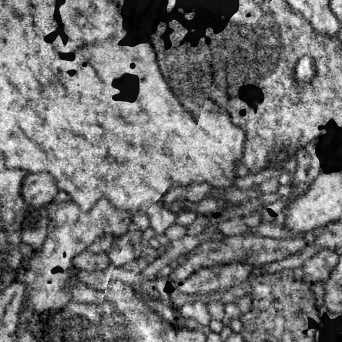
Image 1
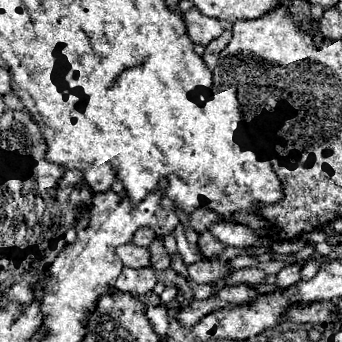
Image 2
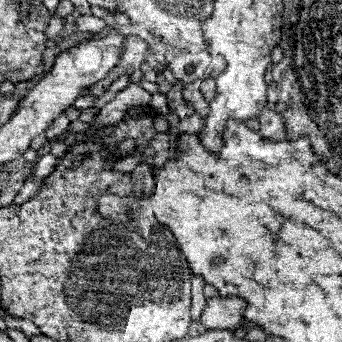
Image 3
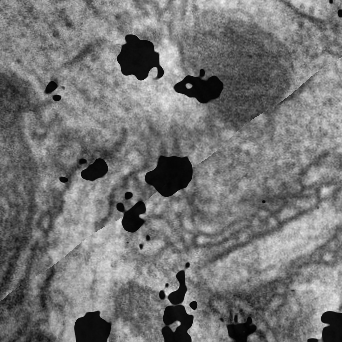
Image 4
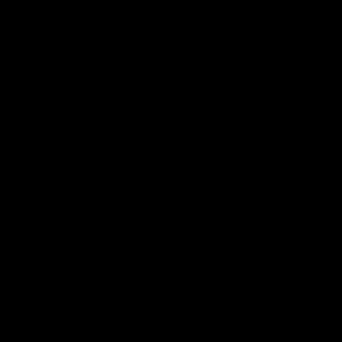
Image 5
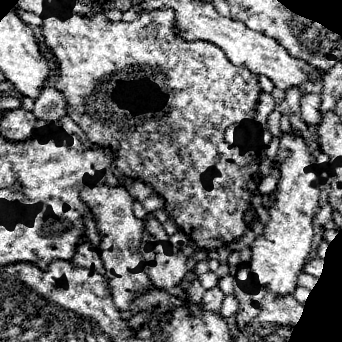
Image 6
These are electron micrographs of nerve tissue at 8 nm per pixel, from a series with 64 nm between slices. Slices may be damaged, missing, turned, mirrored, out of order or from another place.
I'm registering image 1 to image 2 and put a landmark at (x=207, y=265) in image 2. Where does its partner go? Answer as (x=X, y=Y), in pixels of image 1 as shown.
(x=181, y=225)

